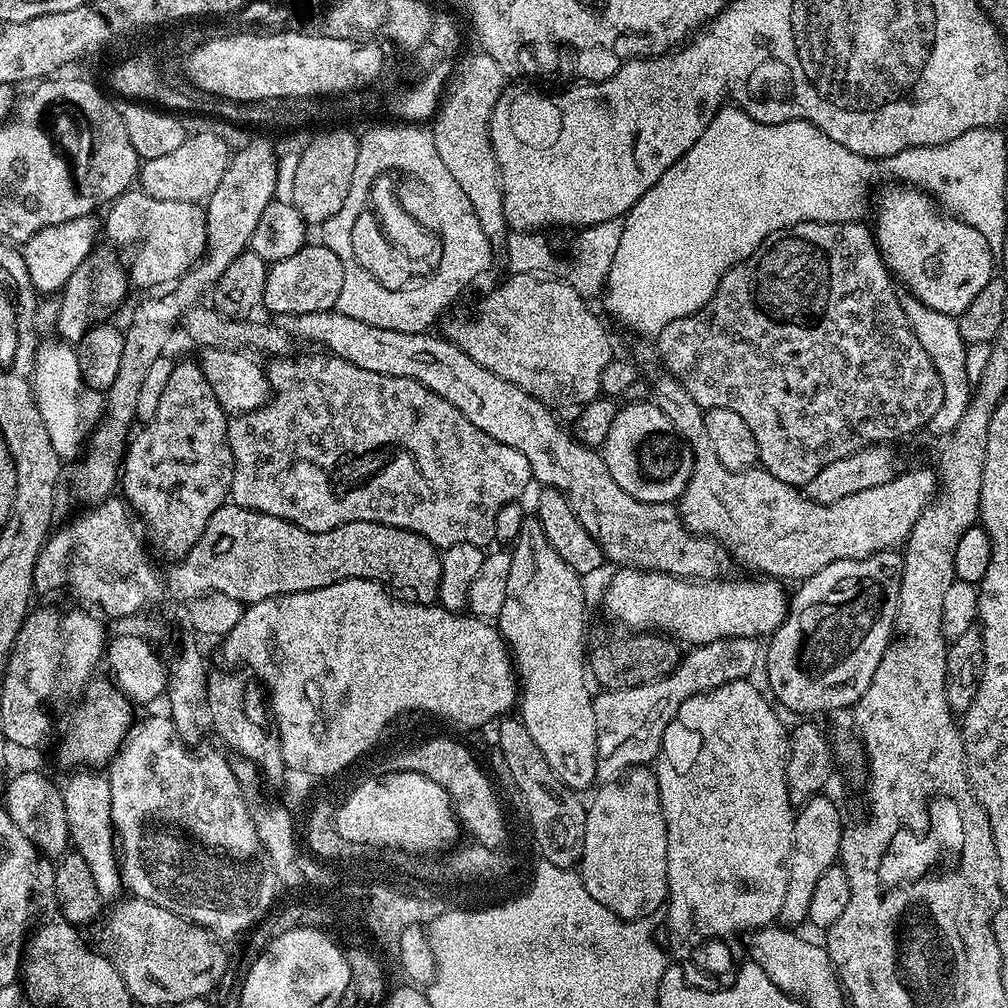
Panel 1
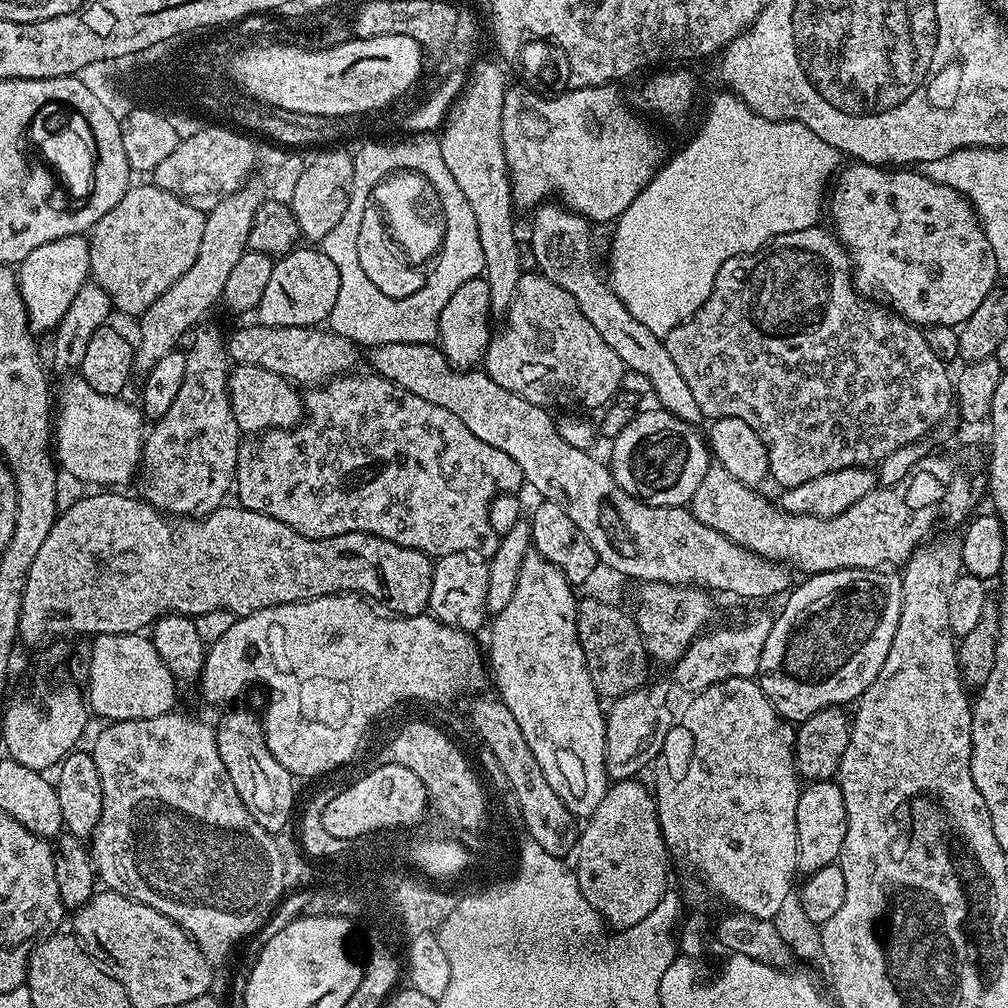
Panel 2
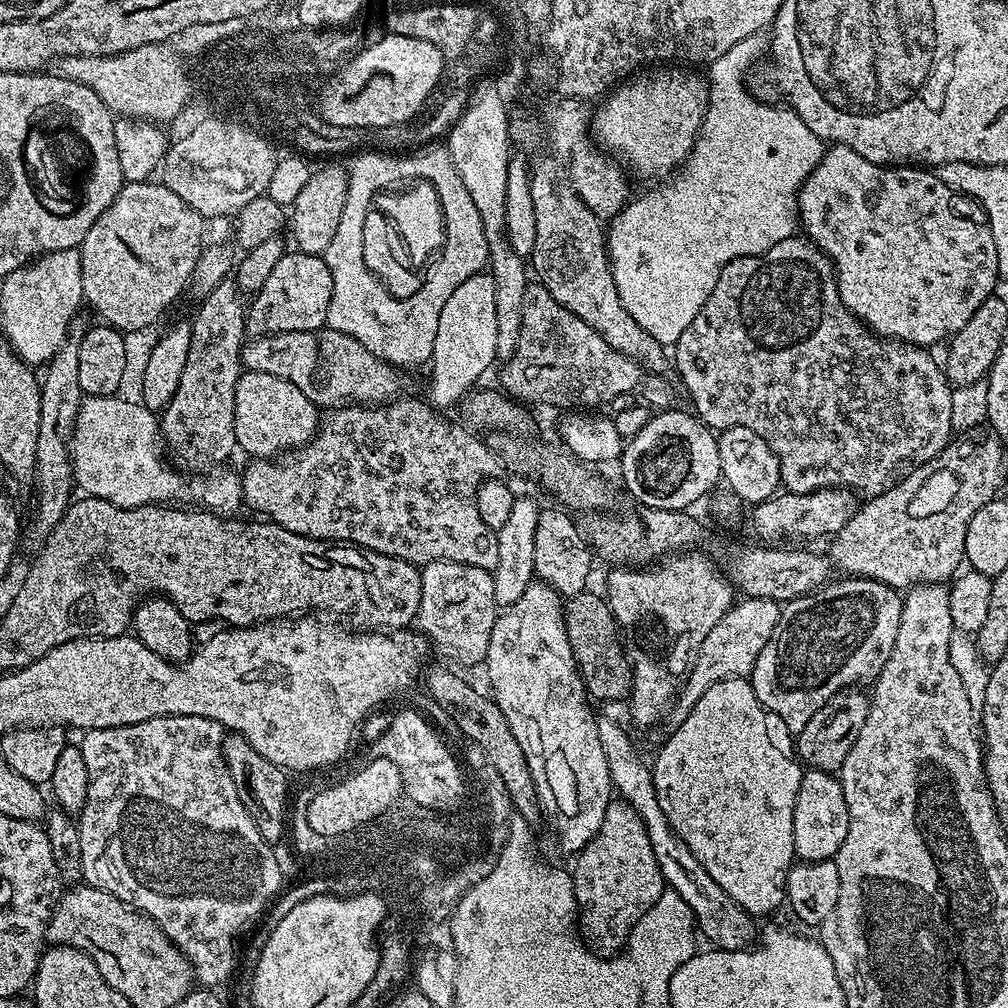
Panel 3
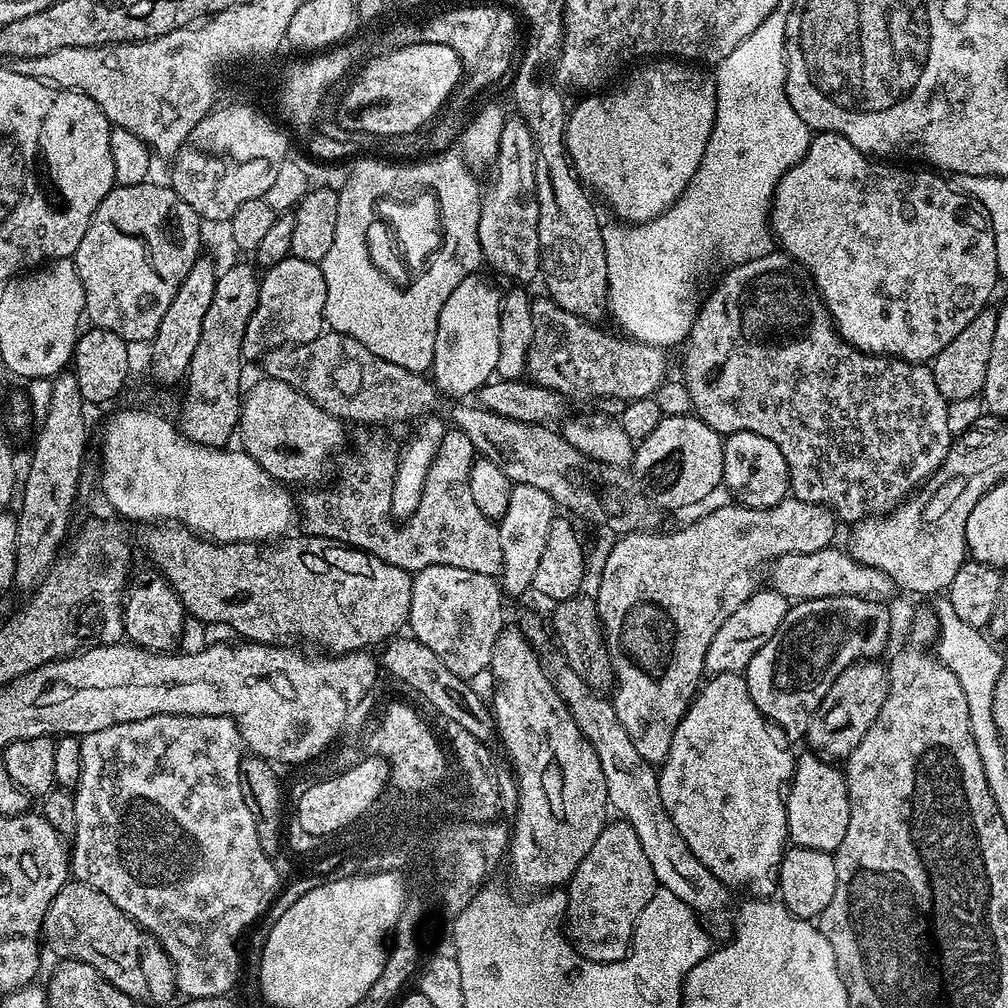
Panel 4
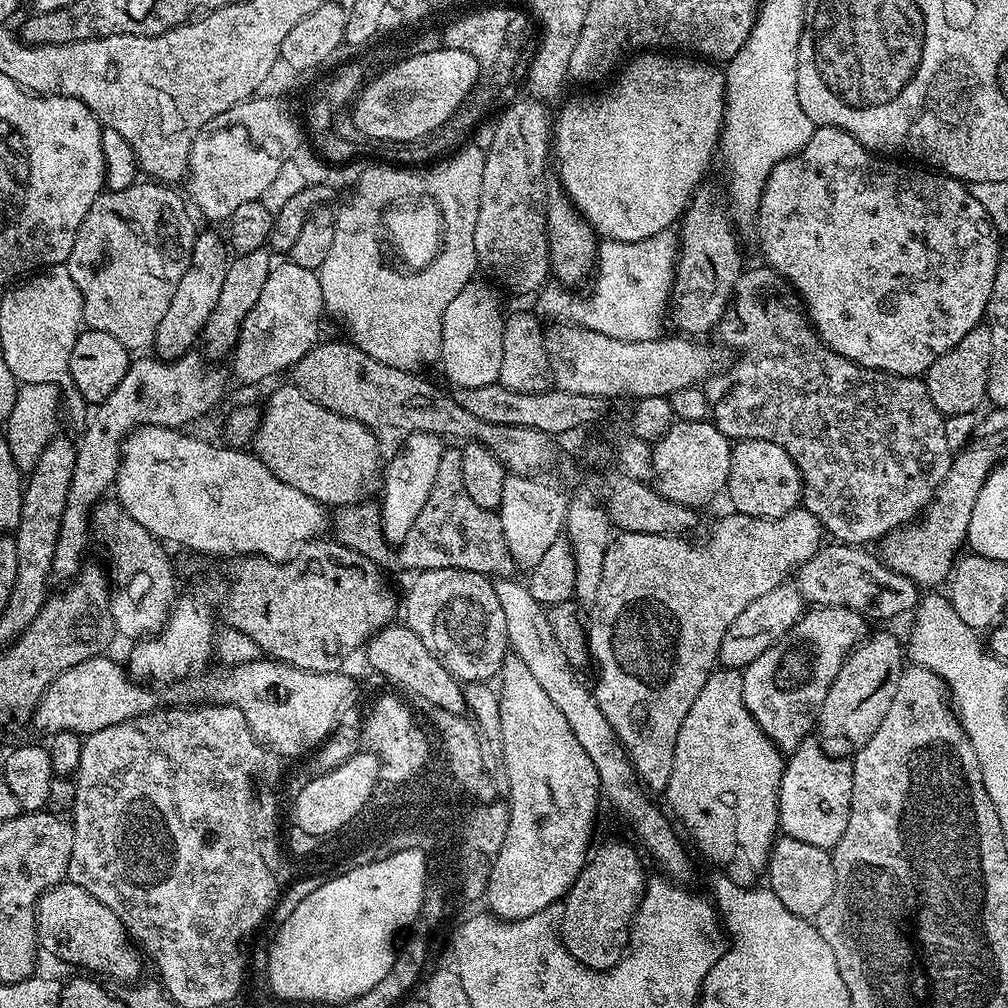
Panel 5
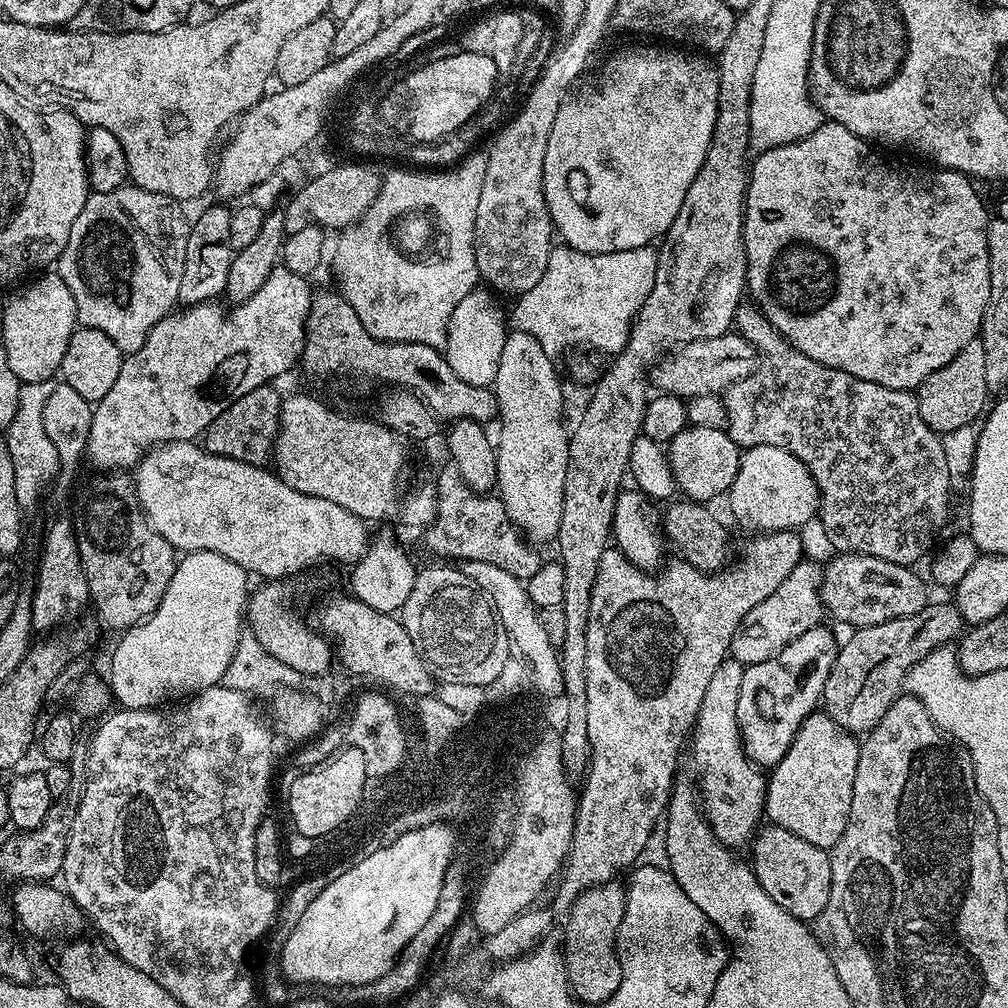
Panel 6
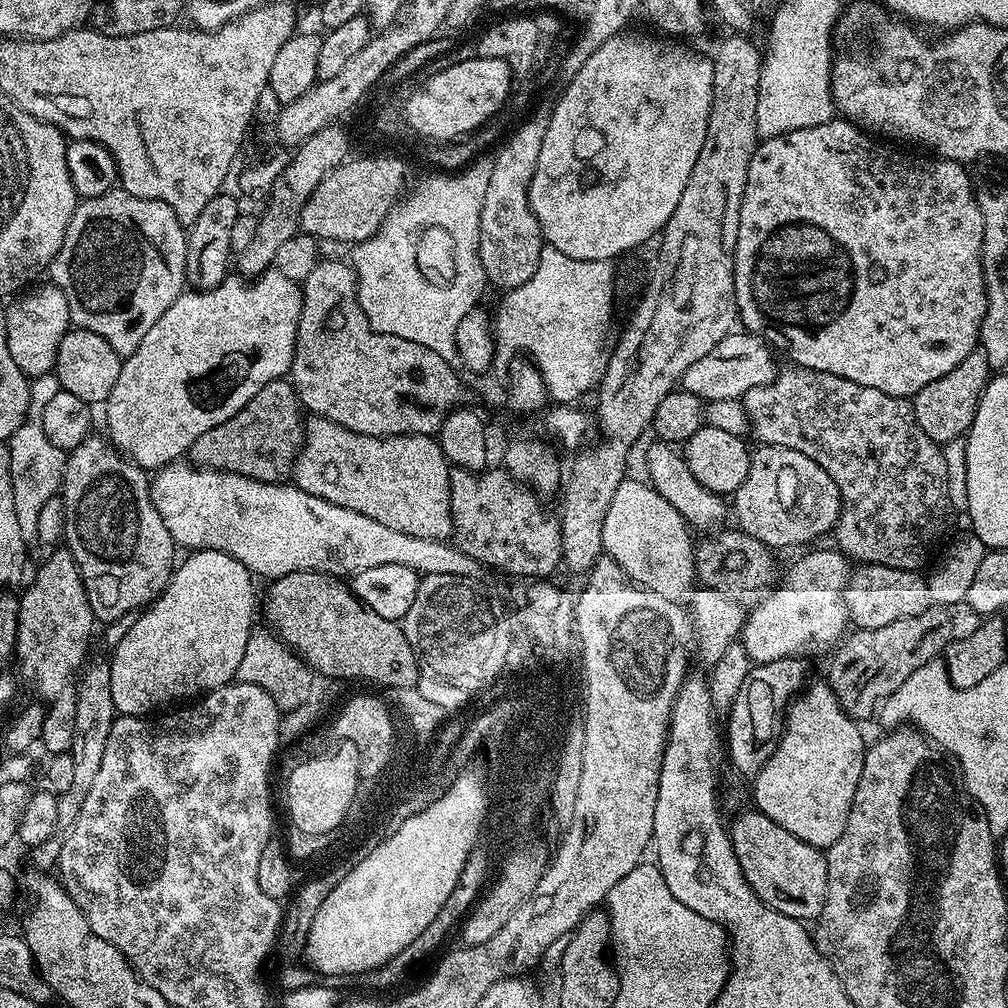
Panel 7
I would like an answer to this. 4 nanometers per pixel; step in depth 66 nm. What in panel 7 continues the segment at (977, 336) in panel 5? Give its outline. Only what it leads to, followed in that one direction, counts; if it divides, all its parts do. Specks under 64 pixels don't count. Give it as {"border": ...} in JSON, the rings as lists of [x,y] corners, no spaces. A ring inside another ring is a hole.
{"border":[[[976,347],[973,352],[966,354],[950,374],[942,374],[942,378],[930,382],[930,386],[922,386],[915,396],[911,397],[914,418],[926,438],[943,446],[952,439],[967,437],[968,427],[974,422],[974,414],[978,410],[978,402],[984,393],[984,387],[990,379],[988,356],[983,348]]]}

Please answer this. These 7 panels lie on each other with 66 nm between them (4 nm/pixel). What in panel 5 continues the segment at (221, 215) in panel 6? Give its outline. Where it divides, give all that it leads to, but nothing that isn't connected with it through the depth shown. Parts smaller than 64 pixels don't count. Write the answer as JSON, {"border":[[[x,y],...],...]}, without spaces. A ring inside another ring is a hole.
{"border":[[[197,231],[194,250],[190,254],[190,262],[186,266],[186,274],[178,282],[178,290],[174,290],[174,298],[170,298],[170,306],[162,322],[158,322],[154,352],[165,360],[177,360],[197,347],[206,322],[218,302],[218,294],[222,291],[222,282],[226,279],[226,270],[230,259],[230,248],[225,237],[216,232]]]}

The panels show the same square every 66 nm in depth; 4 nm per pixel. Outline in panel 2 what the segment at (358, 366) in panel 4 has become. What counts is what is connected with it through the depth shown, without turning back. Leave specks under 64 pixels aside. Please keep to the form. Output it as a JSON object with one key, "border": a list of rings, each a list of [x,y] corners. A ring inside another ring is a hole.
{"border":[[[251,323],[245,328],[236,328],[232,333],[227,333],[229,361],[262,366],[262,370],[270,370],[289,382],[295,382],[297,385],[308,384],[307,386],[319,386],[331,380],[333,376],[342,376],[355,369],[352,367],[356,364],[357,345],[347,336],[337,336],[327,327],[299,328]]]}

